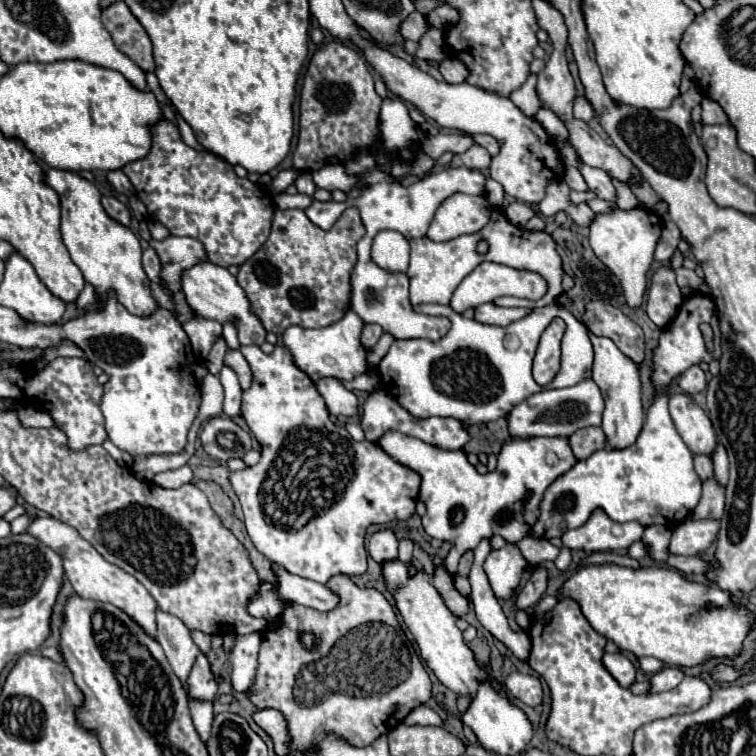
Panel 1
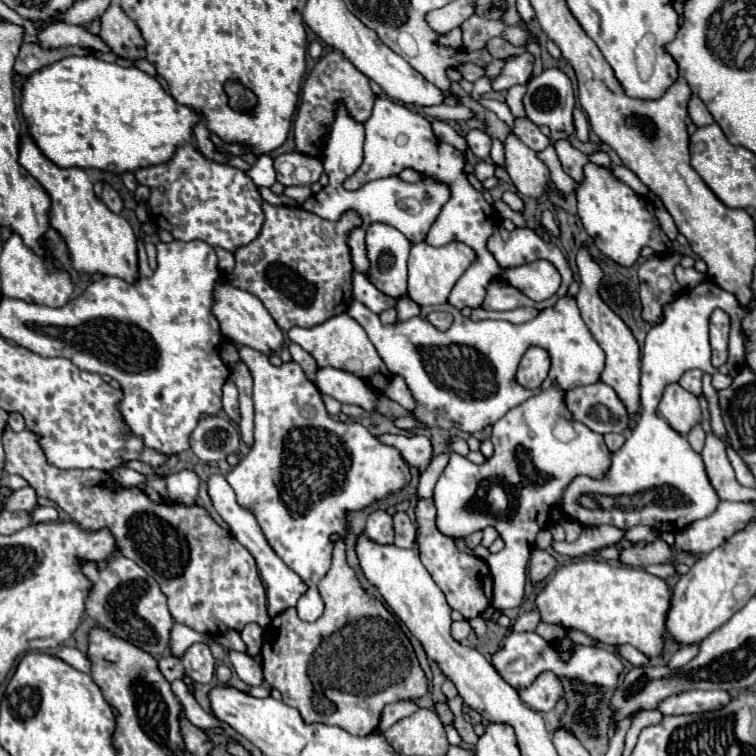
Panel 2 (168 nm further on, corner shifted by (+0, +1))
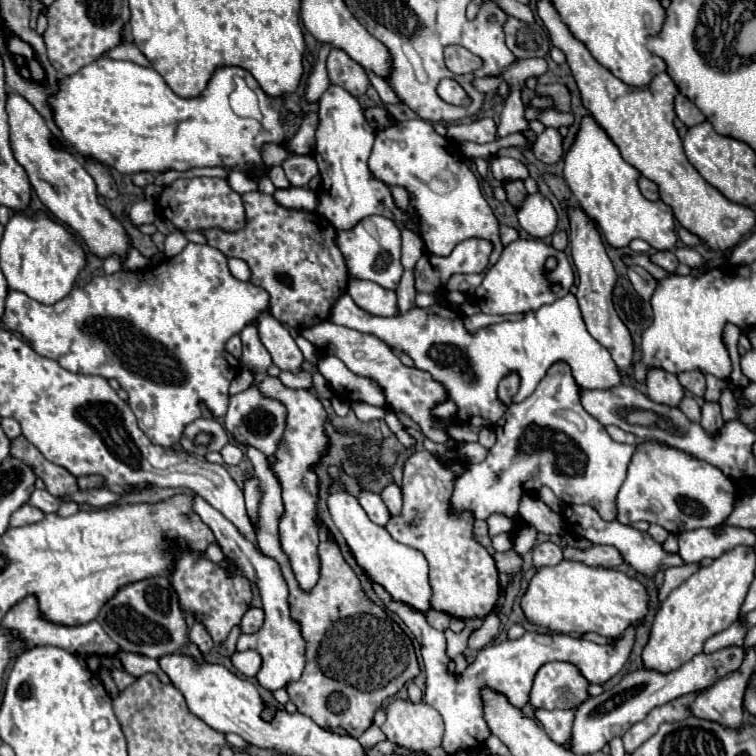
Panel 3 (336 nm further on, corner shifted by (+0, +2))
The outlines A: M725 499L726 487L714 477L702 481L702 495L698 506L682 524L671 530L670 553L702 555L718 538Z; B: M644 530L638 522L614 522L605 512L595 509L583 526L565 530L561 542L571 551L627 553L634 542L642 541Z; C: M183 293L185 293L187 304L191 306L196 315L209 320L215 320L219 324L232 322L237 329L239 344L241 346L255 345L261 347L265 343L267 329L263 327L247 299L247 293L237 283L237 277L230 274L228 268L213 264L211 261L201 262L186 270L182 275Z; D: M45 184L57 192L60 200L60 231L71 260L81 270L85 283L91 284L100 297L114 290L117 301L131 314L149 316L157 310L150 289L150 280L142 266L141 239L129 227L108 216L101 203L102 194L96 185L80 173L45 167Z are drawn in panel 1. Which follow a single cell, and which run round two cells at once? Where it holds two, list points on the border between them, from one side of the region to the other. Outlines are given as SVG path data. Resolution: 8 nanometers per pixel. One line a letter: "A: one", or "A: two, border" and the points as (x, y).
A: two, border (689, 516), (704, 517), (719, 519)
B: one
C: one
D: one

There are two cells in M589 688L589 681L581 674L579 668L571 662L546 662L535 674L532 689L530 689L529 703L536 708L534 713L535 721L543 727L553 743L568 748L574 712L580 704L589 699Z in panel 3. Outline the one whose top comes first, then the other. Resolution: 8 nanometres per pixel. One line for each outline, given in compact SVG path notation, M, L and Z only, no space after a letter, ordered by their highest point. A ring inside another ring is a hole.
M546 662L534 676L529 703L544 710L578 708L589 699L589 688L589 681L575 664Z
M576 708L568 710L535 709L534 719L543 727L553 743L568 748L575 711Z

